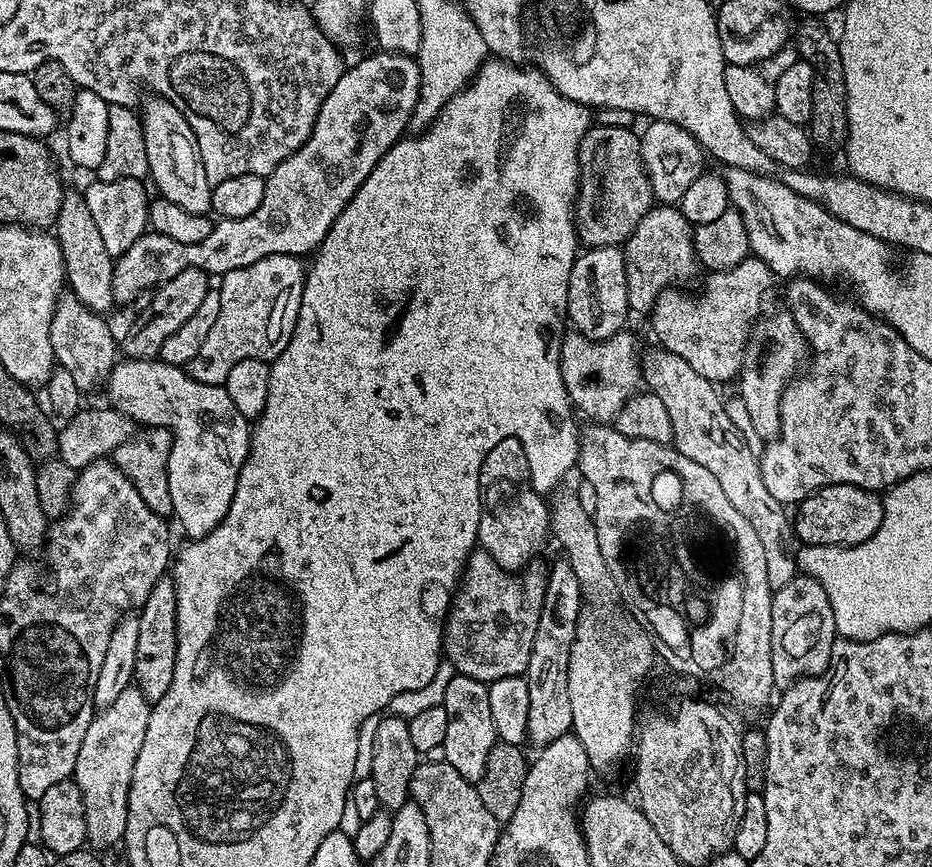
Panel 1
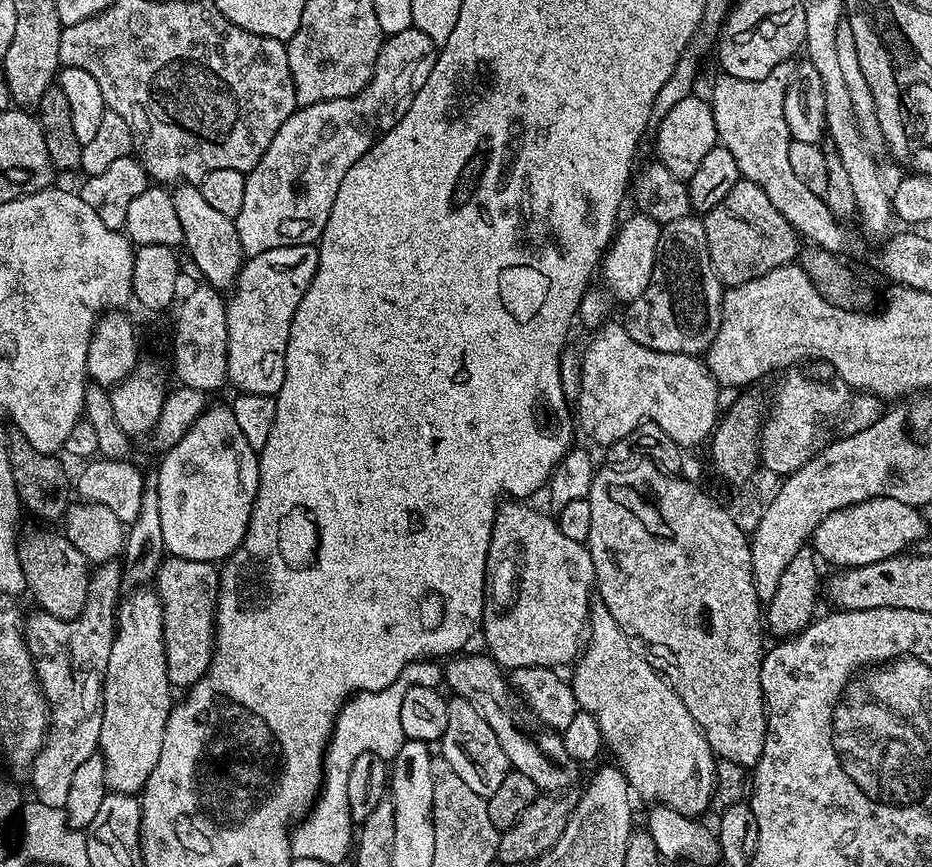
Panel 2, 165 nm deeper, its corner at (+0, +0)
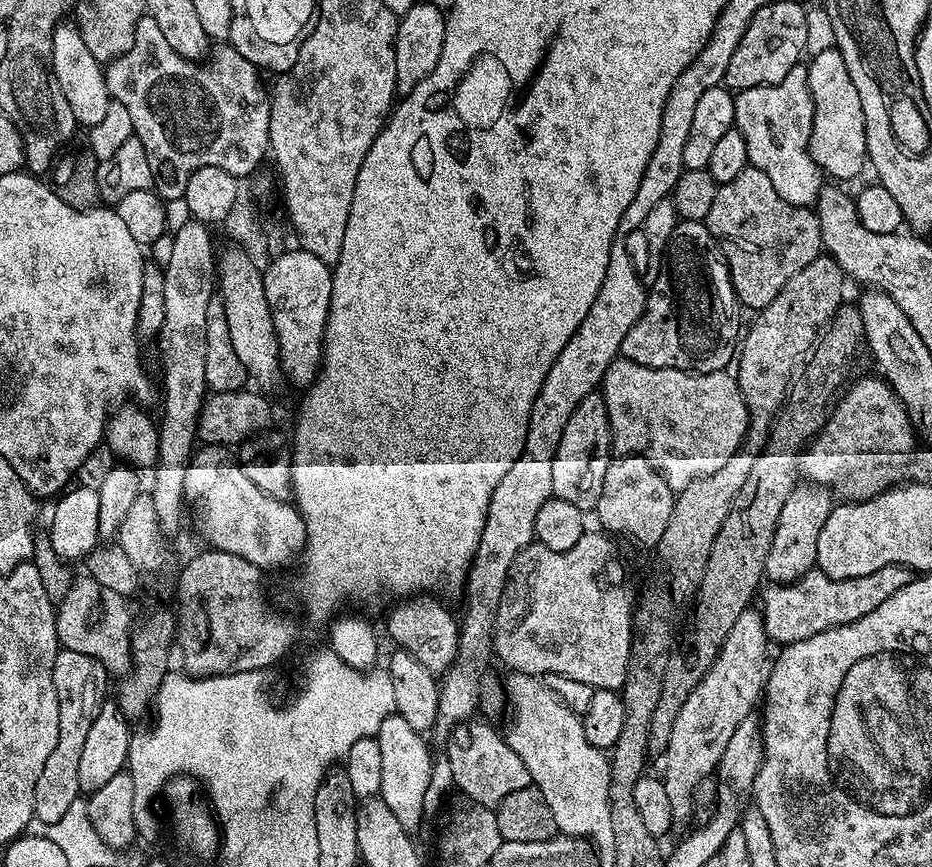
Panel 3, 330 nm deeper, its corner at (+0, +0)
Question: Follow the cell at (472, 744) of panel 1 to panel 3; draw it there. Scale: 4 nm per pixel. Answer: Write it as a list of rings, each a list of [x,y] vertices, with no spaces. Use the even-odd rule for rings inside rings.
[[[465,722],[460,724],[450,733],[447,739],[448,752],[446,759],[450,762],[452,783],[463,795],[474,798],[474,802],[485,804],[486,807],[495,809],[496,805],[506,798],[506,794],[514,794],[514,790],[522,790],[532,784],[530,774],[508,745],[507,739],[500,736],[488,724]]]

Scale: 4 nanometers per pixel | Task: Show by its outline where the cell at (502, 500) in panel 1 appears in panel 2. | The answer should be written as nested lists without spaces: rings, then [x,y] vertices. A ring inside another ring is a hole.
[[[501,503],[492,527],[486,574],[482,637],[488,643],[487,655],[501,668],[511,670],[538,666],[559,669],[560,664],[571,665],[579,657],[596,587],[594,562],[588,553],[587,543],[566,538],[552,516],[548,517],[528,504]]]

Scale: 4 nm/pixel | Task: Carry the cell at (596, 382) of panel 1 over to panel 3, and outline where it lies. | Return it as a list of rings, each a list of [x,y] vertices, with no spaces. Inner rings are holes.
[[[617,358],[606,370],[602,395],[612,431],[613,453],[616,456],[645,456],[655,464],[673,493],[680,493],[695,479],[714,474],[745,443],[748,410],[735,375],[727,371],[683,372],[673,368],[651,368]]]

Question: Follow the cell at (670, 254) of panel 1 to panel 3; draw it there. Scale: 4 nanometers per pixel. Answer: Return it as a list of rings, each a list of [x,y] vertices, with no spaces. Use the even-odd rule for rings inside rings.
[[[680,220],[668,239],[660,272],[647,289],[648,301],[642,318],[630,326],[630,334],[622,338],[620,356],[651,368],[673,368],[683,372],[722,372],[733,363],[738,352],[741,305],[728,279],[728,264],[720,245],[710,234],[707,223],[699,220]]]

